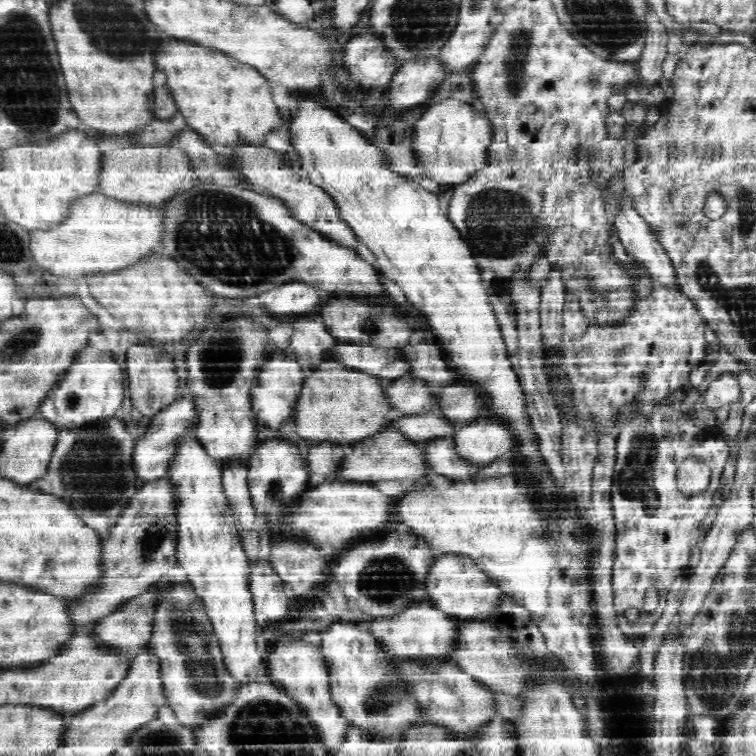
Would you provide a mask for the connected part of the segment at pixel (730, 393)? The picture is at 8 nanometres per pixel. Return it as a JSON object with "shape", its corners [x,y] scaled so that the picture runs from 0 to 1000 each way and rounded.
{"shape":[[[960,489],[952,492],[937,516],[931,519],[930,534],[934,534],[937,540],[947,541],[955,536],[979,530],[980,524],[981,509],[976,503],[975,493]]]}

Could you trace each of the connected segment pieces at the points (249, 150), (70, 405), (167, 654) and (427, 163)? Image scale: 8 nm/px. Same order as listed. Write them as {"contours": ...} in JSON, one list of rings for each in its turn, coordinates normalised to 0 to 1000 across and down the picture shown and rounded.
{"contours":[[[[321,193],[313,196],[311,205],[313,206],[313,217],[319,217],[319,222],[321,222],[327,241],[358,253],[369,265],[373,265],[385,275],[386,284],[394,291],[409,296],[437,316],[471,331],[470,308],[460,299],[460,295],[451,290],[448,275],[439,259],[426,247],[415,246],[413,241],[398,239],[394,228],[376,224],[370,205],[364,198],[353,193]]],[[[124,459],[111,462],[93,492],[71,511],[65,526],[57,532],[49,552],[58,552],[81,567],[116,562],[136,553],[159,549],[164,534],[164,492],[161,484],[143,468]]],[[[250,772],[230,774],[213,788],[202,827],[202,843],[196,851],[213,870],[221,931],[233,943],[233,950],[243,960],[257,963],[272,952],[287,951],[288,944],[312,926],[320,905],[312,902],[299,881],[267,792]]],[[[601,130],[585,132],[579,138],[574,138],[560,149],[557,156],[552,160],[548,171],[548,193],[552,201],[552,212],[561,225],[561,234],[574,238],[582,246],[594,245],[598,251],[606,243],[614,241],[627,241],[624,233],[630,228],[638,228],[640,222],[646,222],[646,209],[648,209],[648,190],[652,189],[655,179],[653,160],[646,153],[644,147],[627,146],[626,138],[611,135]]]]}

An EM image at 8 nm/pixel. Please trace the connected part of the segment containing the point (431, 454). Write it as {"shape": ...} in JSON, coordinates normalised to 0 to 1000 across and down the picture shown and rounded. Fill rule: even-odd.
{"shape":[[[599,578],[571,581],[562,590],[567,619],[602,638],[627,636],[627,630],[646,616],[646,612],[636,614],[611,603]]]}

